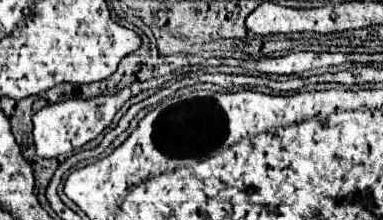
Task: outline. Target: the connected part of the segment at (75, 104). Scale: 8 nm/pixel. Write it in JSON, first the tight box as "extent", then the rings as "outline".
{"extent":[32,80,152,158],"outline":[[[152,80],[150,82],[142,82],[142,84],[132,84],[130,88],[124,88],[114,96],[98,96],[98,98],[92,98],[92,100],[70,98],[70,100],[56,102],[56,104],[50,104],[50,106],[38,110],[34,114],[34,118],[32,118],[32,122],[34,122],[36,156],[40,156],[40,158],[56,158],[60,154],[68,154],[72,150],[78,150],[86,142],[94,140],[106,126],[110,126],[110,122],[112,122],[114,114],[118,112],[118,108],[126,100],[130,100],[132,96],[136,96],[138,92],[142,92],[148,86],[152,86]]]}

